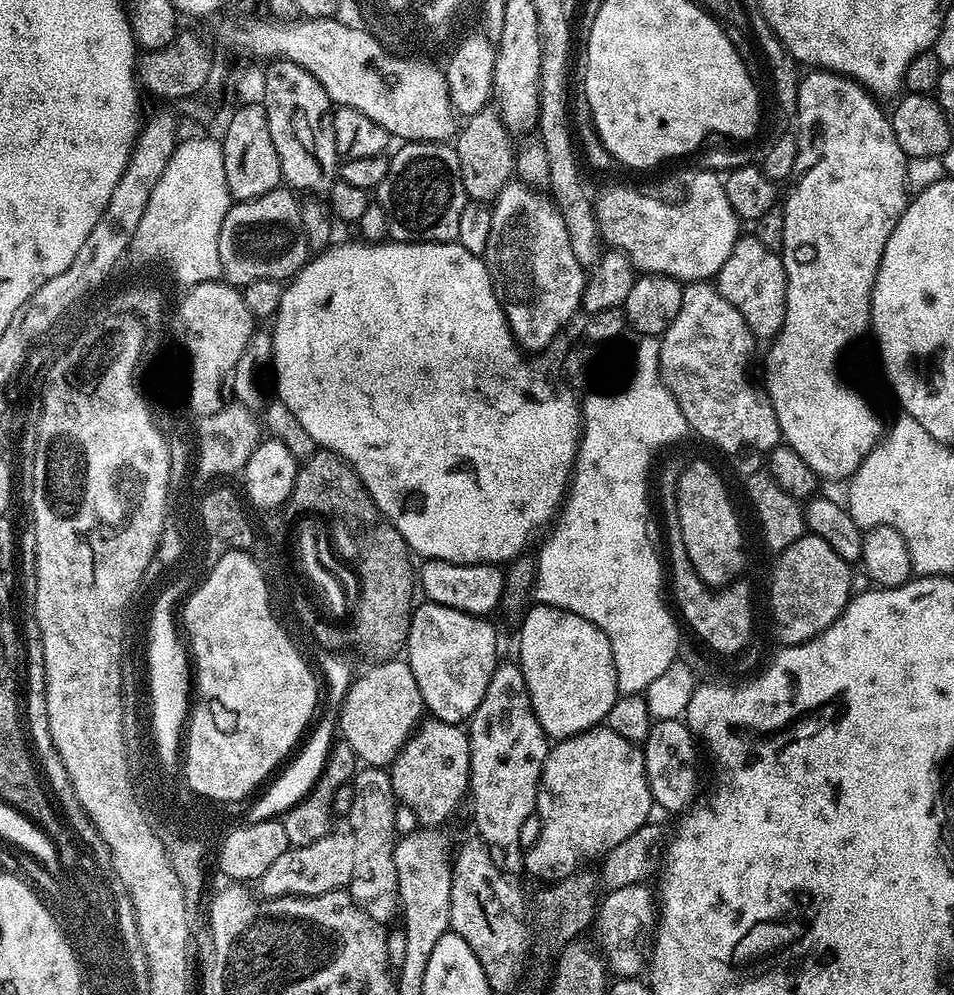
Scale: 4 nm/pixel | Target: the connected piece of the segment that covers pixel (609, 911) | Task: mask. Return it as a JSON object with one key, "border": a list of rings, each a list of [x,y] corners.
{"border":[[[635,884],[607,893],[599,903],[592,925],[607,971],[615,979],[633,979],[644,966],[642,946],[646,930],[651,931],[656,921],[656,900],[647,885]]]}

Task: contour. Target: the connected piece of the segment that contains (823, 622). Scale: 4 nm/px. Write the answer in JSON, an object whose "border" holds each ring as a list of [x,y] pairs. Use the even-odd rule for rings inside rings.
{"border":[[[806,534],[785,552],[775,557],[772,585],[768,588],[768,604],[772,607],[772,624],[784,646],[805,644],[822,634],[842,614],[852,599],[853,569],[822,538]]]}

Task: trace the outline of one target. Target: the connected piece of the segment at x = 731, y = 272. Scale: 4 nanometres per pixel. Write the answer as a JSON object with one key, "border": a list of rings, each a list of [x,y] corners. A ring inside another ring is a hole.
{"border":[[[754,234],[741,235],[726,262],[722,262],[714,283],[722,298],[742,314],[753,336],[775,338],[780,333],[786,312],[786,270],[780,252],[766,250]]]}

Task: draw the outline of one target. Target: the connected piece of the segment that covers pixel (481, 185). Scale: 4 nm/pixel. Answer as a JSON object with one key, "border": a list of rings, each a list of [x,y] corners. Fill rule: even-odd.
{"border":[[[495,107],[483,108],[463,121],[454,137],[454,147],[458,154],[458,170],[462,186],[469,200],[495,201],[496,196],[513,179],[516,167],[516,152],[507,128],[500,123],[500,114]]]}

